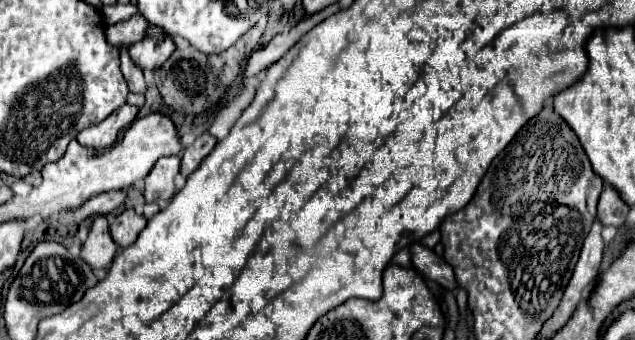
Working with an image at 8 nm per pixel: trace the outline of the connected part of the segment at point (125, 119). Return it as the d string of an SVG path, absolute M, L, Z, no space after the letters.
M126 103L120 109L116 109L110 117L106 117L102 123L82 129L76 139L84 147L92 147L92 149L112 147L118 141L118 135L136 119L138 111L140 111L140 107Z

